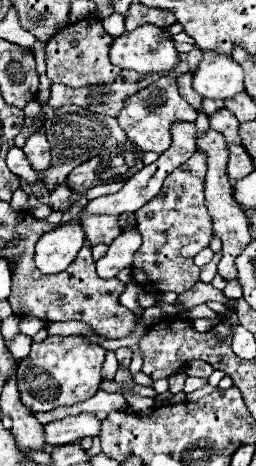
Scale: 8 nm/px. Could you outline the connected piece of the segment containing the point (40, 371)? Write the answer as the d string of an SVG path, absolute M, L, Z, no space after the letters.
M49 336L31 346L31 354L19 362L17 380L21 400L33 412L49 412L57 406L73 406L95 396L101 384L105 350L99 344L85 344L79 336Z

